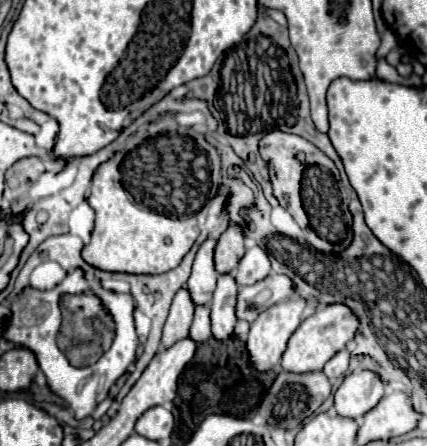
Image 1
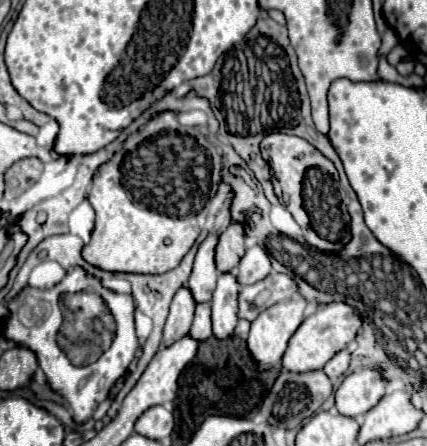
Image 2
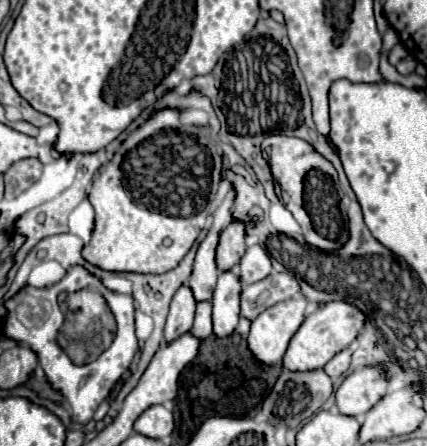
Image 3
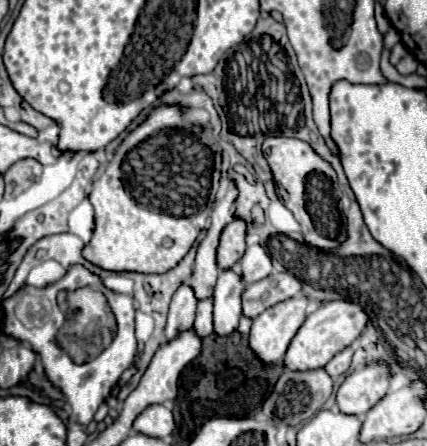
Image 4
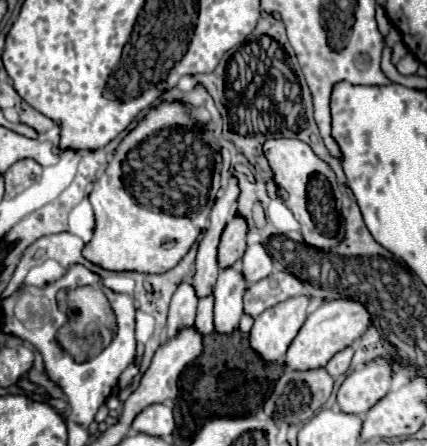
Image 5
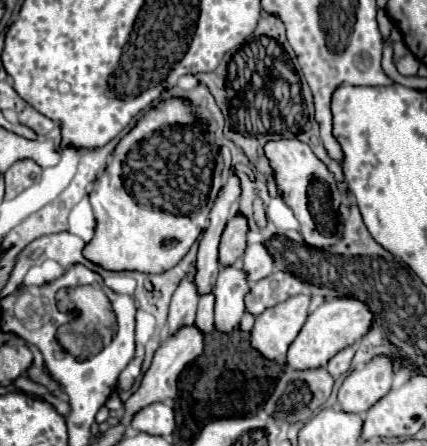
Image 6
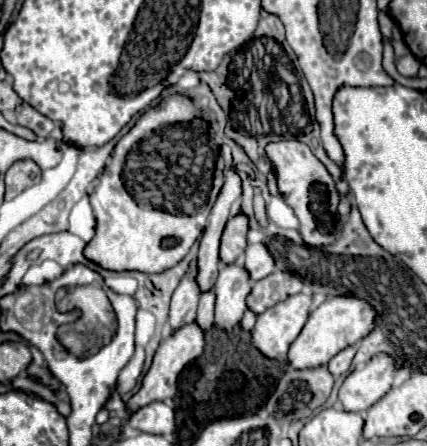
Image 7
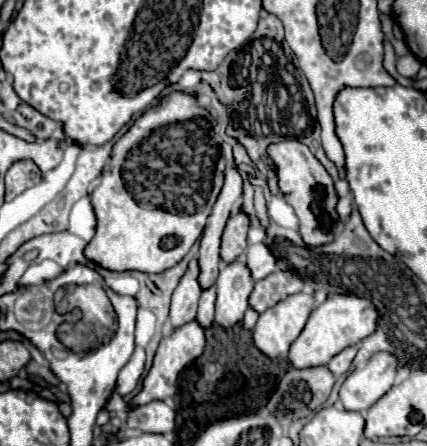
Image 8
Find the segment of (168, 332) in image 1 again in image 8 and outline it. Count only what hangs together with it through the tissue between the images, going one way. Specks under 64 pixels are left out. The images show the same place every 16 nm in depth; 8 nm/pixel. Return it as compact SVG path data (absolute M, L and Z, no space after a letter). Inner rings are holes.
M192 258L188 264L186 274L182 276L180 284L176 286L174 294L172 294L172 304L170 304L170 320L172 326L182 326L188 320L196 318L196 310L198 310L198 298L200 298L200 266L198 266L198 258Z

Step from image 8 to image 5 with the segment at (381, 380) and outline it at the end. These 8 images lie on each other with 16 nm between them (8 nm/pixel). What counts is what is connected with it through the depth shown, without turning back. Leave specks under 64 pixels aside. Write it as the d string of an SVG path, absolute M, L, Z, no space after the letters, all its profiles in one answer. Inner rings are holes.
M372 360L346 376L338 390L338 404L348 414L364 414L390 390L390 382L392 366L388 360Z

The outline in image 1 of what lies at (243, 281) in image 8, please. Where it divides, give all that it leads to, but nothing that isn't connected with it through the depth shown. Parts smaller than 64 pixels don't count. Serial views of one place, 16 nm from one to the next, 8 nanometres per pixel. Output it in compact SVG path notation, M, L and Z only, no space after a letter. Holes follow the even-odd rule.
M220 274L218 286L210 304L210 318L212 318L212 334L218 340L226 340L232 336L234 326L238 322L236 318L236 294L238 284L232 274Z

